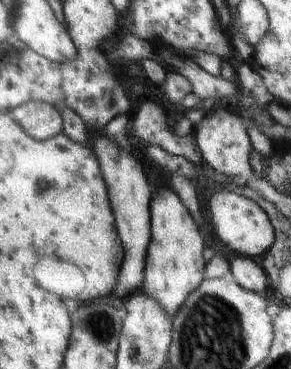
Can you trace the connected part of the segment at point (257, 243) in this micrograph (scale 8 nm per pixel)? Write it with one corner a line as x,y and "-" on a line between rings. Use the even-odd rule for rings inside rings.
221,188
212,196
210,219
218,240
228,248
231,255
256,257
266,254
274,245
274,229
268,215
253,200
238,195
233,190

